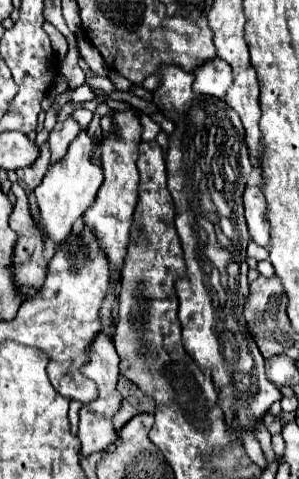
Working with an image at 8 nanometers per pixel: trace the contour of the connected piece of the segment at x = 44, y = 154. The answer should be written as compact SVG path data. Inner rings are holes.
M44 141L40 147L38 161L26 169L18 169L16 175L24 185L28 185L30 189L36 189L36 185L40 185L40 181L48 169L48 163L50 163L50 145L48 145L48 141Z

